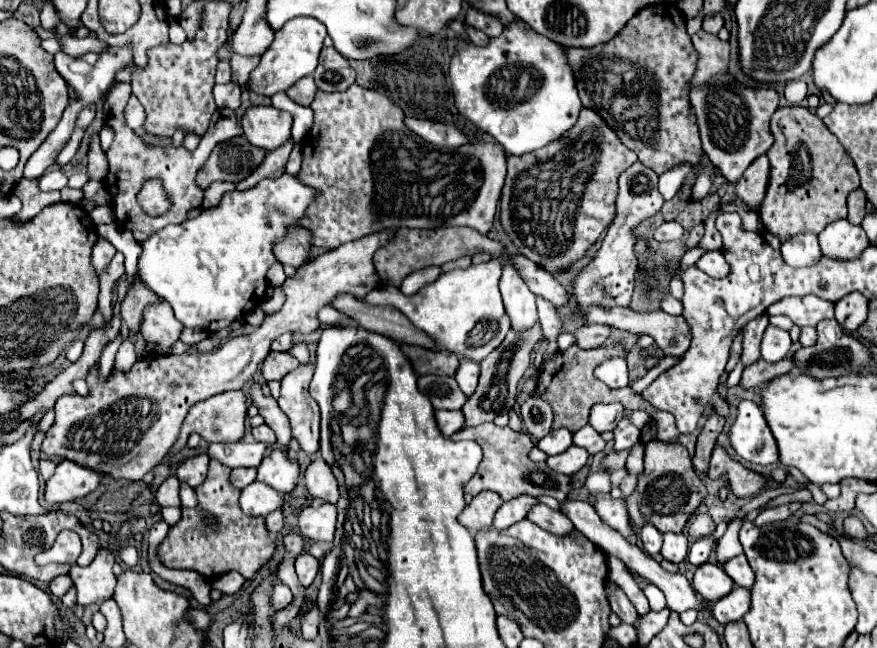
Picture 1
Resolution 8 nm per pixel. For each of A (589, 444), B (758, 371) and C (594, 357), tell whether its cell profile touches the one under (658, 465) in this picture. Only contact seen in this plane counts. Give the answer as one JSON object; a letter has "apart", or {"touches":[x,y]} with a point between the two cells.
{"A":"apart","B":"apart","C":{"touches":[665,441]}}

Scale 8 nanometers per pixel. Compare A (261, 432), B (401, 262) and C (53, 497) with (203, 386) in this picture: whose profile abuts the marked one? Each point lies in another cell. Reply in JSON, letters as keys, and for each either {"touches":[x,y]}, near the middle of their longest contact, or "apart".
{"A":"apart","B":{"touches":[373,255]},"C":{"touches":[82,465]}}

